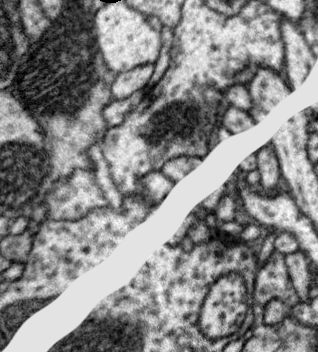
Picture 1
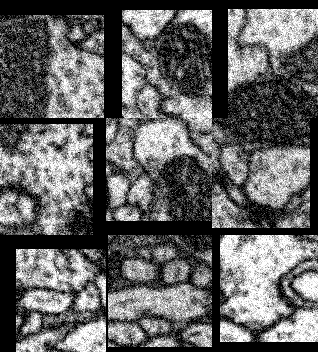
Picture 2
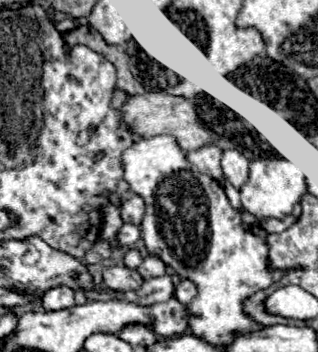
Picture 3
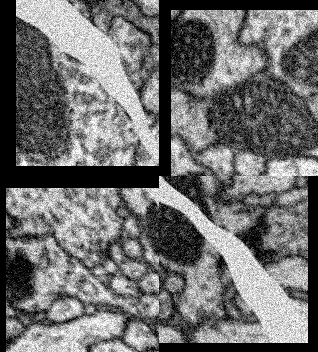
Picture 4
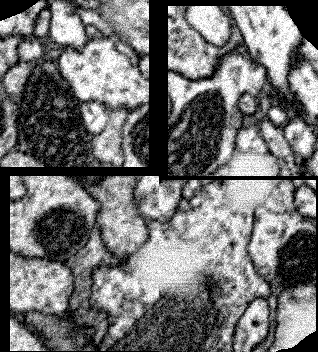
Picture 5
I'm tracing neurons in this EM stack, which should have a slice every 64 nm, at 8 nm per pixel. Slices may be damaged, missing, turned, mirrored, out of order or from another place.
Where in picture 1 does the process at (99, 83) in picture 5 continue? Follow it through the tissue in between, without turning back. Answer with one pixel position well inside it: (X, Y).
(127, 38)

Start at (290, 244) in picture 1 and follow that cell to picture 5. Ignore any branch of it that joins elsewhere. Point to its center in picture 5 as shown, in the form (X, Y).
(309, 203)

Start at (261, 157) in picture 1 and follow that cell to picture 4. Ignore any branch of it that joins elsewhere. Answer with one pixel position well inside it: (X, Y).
(123, 287)

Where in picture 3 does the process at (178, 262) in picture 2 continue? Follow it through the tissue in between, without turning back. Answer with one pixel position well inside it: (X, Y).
(151, 292)

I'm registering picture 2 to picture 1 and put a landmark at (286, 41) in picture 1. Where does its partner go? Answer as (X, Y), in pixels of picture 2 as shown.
(254, 330)

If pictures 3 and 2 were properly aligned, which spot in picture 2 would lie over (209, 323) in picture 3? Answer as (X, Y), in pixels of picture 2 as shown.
(228, 303)

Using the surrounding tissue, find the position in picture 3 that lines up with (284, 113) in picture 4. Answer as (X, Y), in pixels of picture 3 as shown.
(281, 97)

